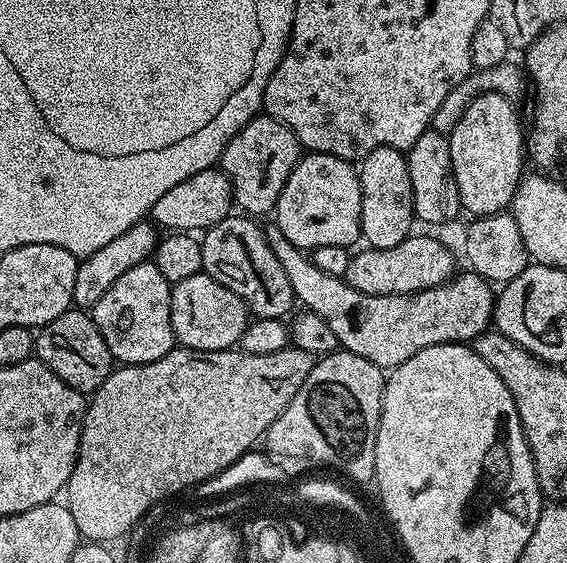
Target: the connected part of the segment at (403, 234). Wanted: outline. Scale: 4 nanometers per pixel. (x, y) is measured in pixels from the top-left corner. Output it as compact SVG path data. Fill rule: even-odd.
M376 148L359 164L361 234L370 248L394 248L414 231L413 191L406 153L399 148Z

